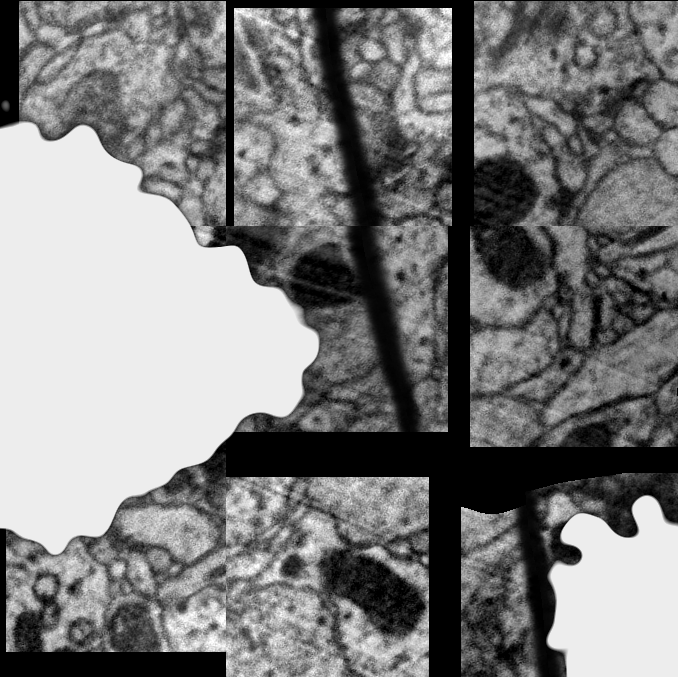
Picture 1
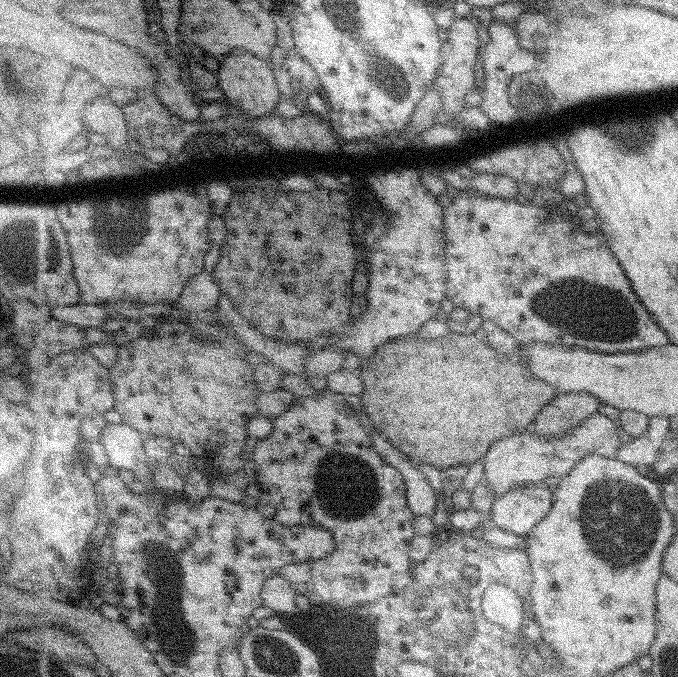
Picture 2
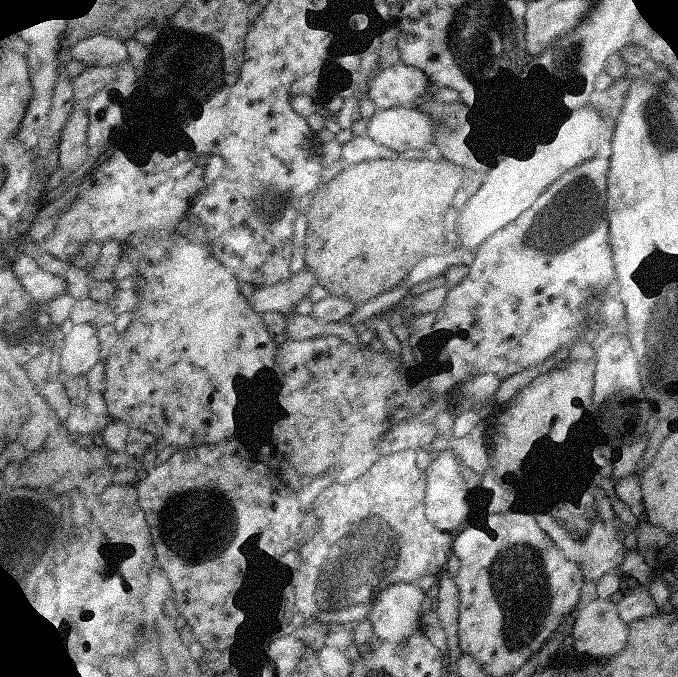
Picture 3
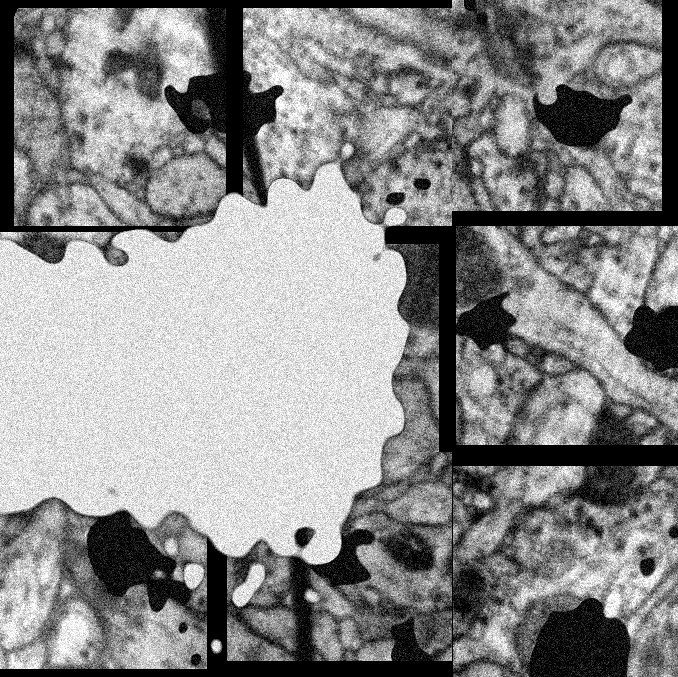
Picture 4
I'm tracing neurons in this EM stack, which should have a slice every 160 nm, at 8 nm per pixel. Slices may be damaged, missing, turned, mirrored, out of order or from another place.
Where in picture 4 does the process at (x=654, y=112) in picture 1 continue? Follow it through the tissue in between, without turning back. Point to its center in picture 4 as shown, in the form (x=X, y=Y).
(x=551, y=438)

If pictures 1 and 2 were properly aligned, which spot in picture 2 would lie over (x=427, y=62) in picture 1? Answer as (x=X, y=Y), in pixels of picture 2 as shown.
(x=251, y=435)

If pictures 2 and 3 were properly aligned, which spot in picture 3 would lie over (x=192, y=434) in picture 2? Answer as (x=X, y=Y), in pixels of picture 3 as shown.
(x=157, y=315)

